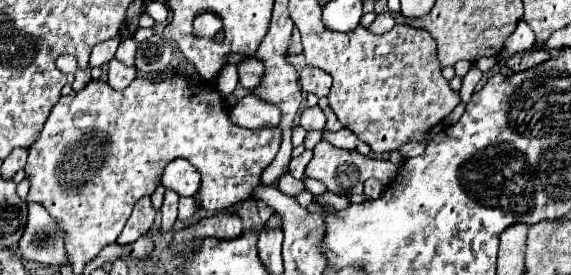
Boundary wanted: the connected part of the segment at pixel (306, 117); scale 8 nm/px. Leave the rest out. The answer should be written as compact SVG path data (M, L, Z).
M320 106L304 108L302 110L302 114L300 114L300 126L304 130L324 130L324 124L326 124L326 116L320 110Z

